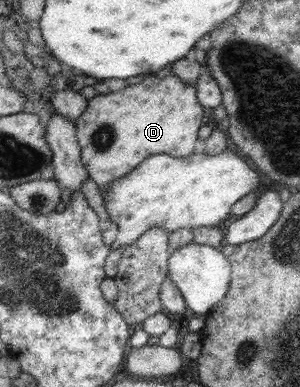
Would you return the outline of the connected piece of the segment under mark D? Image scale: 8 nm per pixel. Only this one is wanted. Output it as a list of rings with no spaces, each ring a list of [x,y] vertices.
[[[173,72],[163,78],[146,76],[140,84],[126,86],[120,92],[100,96],[100,90],[88,100],[88,107],[74,122],[77,129],[79,146],[82,148],[82,159],[87,167],[89,177],[98,184],[102,191],[118,178],[124,178],[138,165],[155,154],[169,154],[176,158],[192,156],[194,144],[198,140],[198,132],[203,125],[204,106],[198,99],[197,87],[188,85]]]

